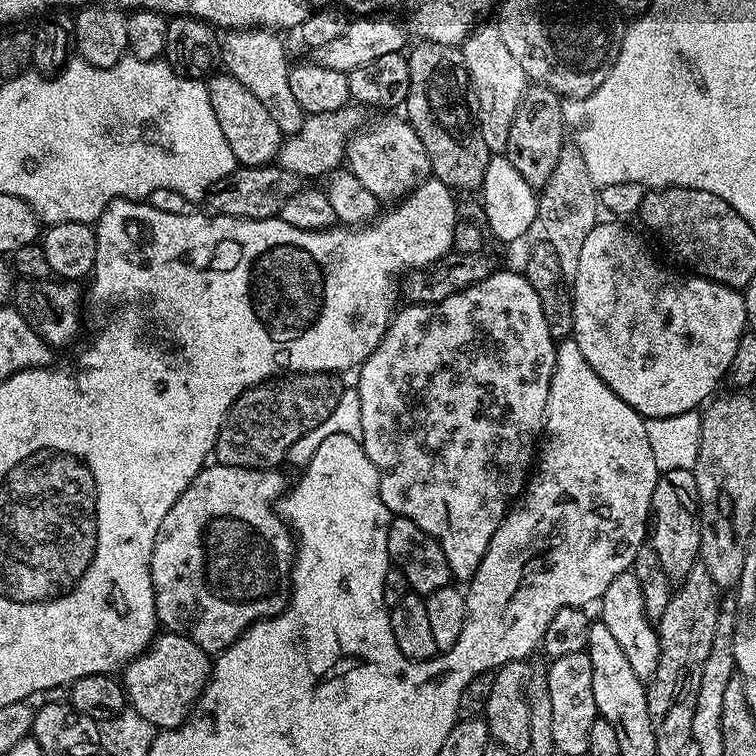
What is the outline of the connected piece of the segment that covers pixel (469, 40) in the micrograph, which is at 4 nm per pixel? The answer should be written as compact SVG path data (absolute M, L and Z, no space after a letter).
M492 22L481 23L464 39L462 55L468 71L468 81L472 84L482 142L486 142L489 153L503 153L510 138L510 122L514 122L514 114L518 114L524 92L530 87L528 75L510 55L510 50L502 42L502 34L498 34L495 23Z

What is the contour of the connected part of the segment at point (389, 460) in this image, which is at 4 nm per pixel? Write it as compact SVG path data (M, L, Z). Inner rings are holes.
M496 270L482 282L471 284L458 294L450 294L450 298L442 302L408 304L401 312L399 309L393 315L392 323L388 325L382 342L378 342L374 354L370 354L370 358L359 365L360 381L355 381L354 387L362 402L362 443L370 462L374 462L380 475L382 502L393 516L410 518L410 522L426 530L426 534L439 542L457 581L471 580L486 554L486 546L490 546L490 538L494 538L494 530L498 530L509 507L516 503L524 490L526 473L533 467L534 453L544 430L546 398L550 390L550 378L554 374L556 345L557 341L552 339L550 330L546 327L546 314L542 314L540 295L536 293L534 286L530 286L530 282L519 271Z

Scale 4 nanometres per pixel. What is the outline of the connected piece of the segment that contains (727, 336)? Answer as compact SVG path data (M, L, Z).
M606 220L605 224L596 223L594 230L586 234L578 274L570 282L574 306L571 339L578 342L578 350L582 350L586 362L594 366L594 374L639 416L653 420L699 409L717 391L720 380L722 384L727 377L738 342L746 334L744 292L695 274L688 274L685 280L655 280L648 276L643 238L627 228L624 225L627 223Z

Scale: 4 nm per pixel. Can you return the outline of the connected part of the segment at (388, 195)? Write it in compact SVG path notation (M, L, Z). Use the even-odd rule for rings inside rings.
M407 119L380 120L377 124L370 124L361 127L349 139L346 167L377 200L399 202L432 176L426 146L422 146L422 138L418 138Z

